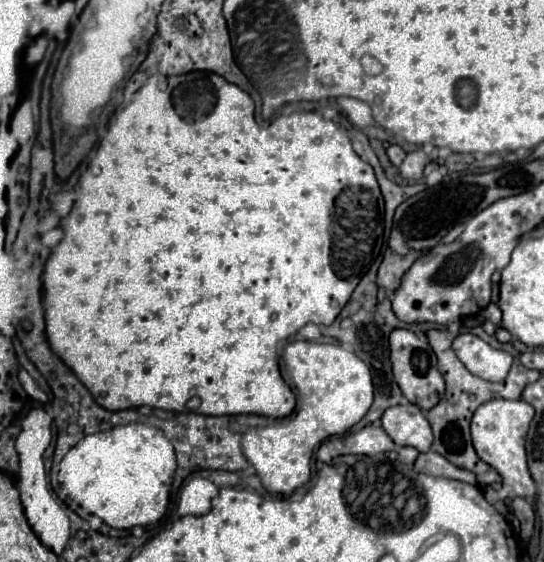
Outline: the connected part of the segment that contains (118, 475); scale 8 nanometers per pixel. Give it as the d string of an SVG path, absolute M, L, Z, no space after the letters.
M144 423L118 425L76 443L60 463L60 483L82 509L98 515L114 529L156 523L168 507L172 475L176 471L174 447L166 435Z

